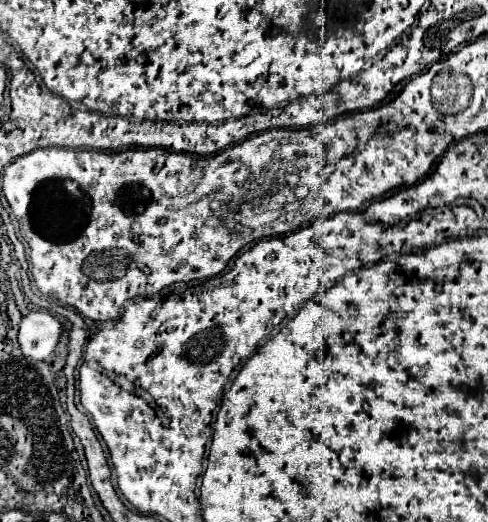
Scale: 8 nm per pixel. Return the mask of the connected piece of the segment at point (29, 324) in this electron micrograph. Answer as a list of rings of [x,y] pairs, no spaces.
[[[30,311],[28,315],[22,317],[20,323],[20,333],[18,333],[20,349],[26,357],[44,361],[54,353],[62,331],[64,325],[52,313]]]

